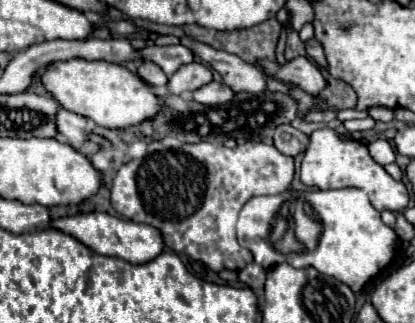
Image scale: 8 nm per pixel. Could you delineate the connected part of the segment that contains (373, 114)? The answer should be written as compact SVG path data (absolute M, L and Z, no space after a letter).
M376 106L376 108L368 108L368 114L370 114L370 118L374 118L378 122L390 122L390 120L394 120L394 110L392 108L380 108L380 106Z

